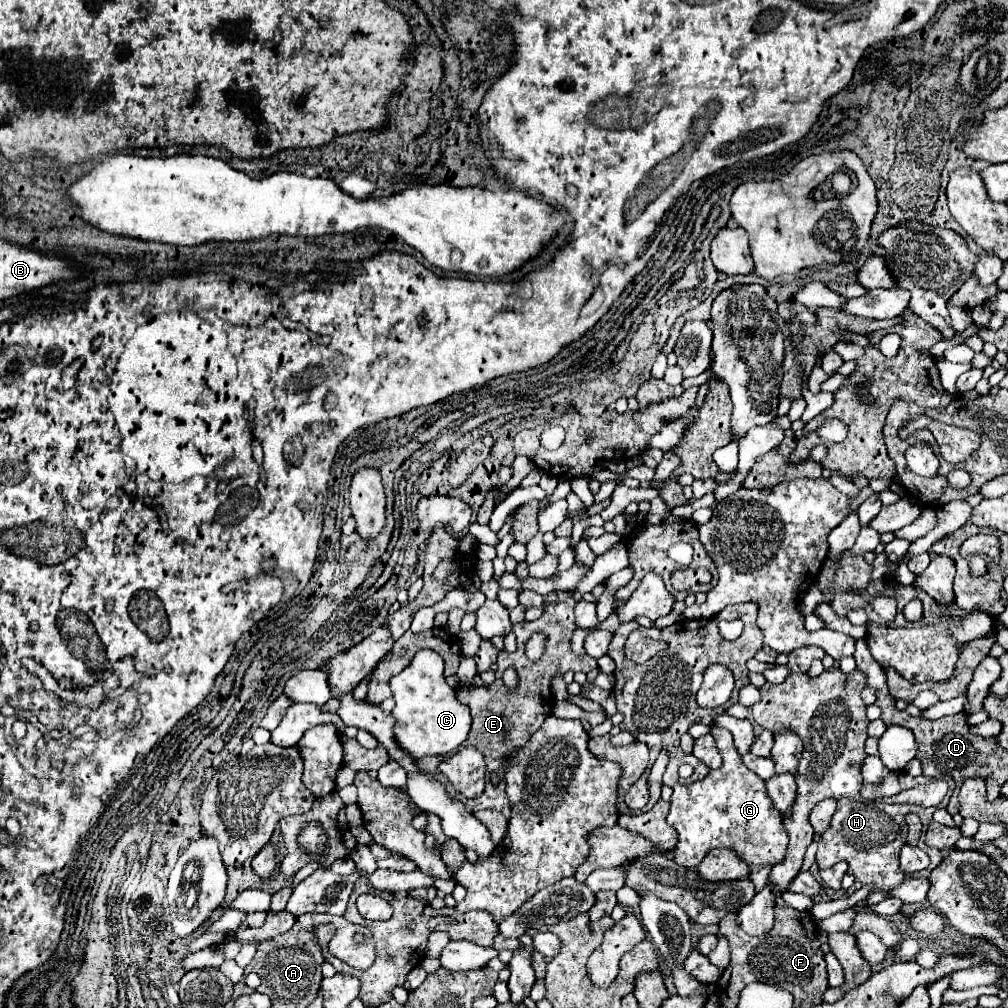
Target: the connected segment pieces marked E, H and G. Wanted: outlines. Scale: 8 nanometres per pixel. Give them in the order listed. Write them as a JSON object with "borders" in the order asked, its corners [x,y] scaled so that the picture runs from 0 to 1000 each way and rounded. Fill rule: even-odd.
{"borders":[[[[555,589],[555,595],[553,595],[553,597],[541,597],[539,601],[541,601],[541,607],[539,607],[539,611],[537,611],[535,615],[531,615],[531,617],[521,617],[521,615],[519,615],[519,617],[515,617],[515,619],[509,619],[509,627],[511,627],[511,631],[513,631],[513,645],[511,645],[511,647],[502,647],[499,645],[494,649],[492,656],[494,661],[493,671],[491,671],[491,677],[489,677],[489,679],[483,679],[483,681],[455,681],[455,683],[453,683],[453,692],[457,694],[457,698],[461,698],[461,700],[467,702],[467,710],[469,710],[469,722],[467,722],[465,732],[461,734],[459,740],[471,740],[471,742],[481,750],[481,756],[483,756],[483,762],[485,762],[485,766],[483,766],[483,780],[481,780],[481,786],[479,786],[475,792],[462,794],[454,792],[454,789],[451,790],[452,793],[461,798],[461,802],[465,802],[465,806],[473,806],[473,804],[479,804],[479,802],[489,802],[489,804],[495,804],[495,806],[499,806],[501,810],[505,810],[505,794],[503,794],[503,788],[501,788],[501,774],[499,774],[501,762],[499,762],[499,758],[497,758],[495,752],[497,752],[499,748],[507,748],[511,742],[519,742],[521,736],[523,736],[523,732],[525,732],[533,722],[537,722],[539,714],[547,708],[547,700],[549,700],[547,679],[549,679],[549,673],[551,673],[551,671],[559,671],[559,669],[564,667],[564,665],[568,665],[568,667],[580,667],[580,669],[582,669],[586,663],[592,661],[590,653],[586,653],[586,651],[572,651],[572,649],[568,649],[566,643],[564,643],[566,631],[568,631],[568,627],[570,627],[570,623],[572,623],[572,619],[570,619],[570,609],[568,609],[568,601],[570,601],[568,591],[566,591],[566,589],[559,589],[559,591]],[[529,627],[541,627],[541,629],[545,631],[543,645],[541,645],[541,649],[539,649],[539,653],[537,653],[535,657],[525,657],[523,651],[521,651],[521,637],[523,637],[523,633],[525,633]],[[505,661],[511,661],[513,667],[515,667],[515,683],[513,683],[513,685],[505,685],[503,681],[499,681],[498,669]],[[487,768],[495,768],[495,772],[497,772],[495,778],[489,778],[489,776],[487,776]]],[[[941,771],[940,778],[942,782],[939,789],[931,801],[915,802],[902,798],[846,796],[842,792],[830,794],[830,804],[826,808],[824,821],[813,833],[813,843],[811,843],[813,861],[822,861],[828,857],[828,853],[840,853],[842,865],[846,867],[846,871],[858,879],[866,879],[866,885],[882,885],[882,883],[890,881],[898,873],[898,867],[892,861],[892,845],[898,837],[896,833],[900,833],[900,821],[902,821],[898,815],[898,810],[902,807],[909,807],[916,816],[912,839],[917,844],[922,844],[920,847],[924,849],[922,860],[909,866],[909,870],[921,871],[923,864],[936,853],[936,847],[931,842],[923,841],[918,837],[918,825],[928,804],[939,801],[947,783],[947,775]]],[[[707,720],[705,728],[717,750],[717,760],[713,764],[703,764],[699,772],[688,778],[668,780],[666,804],[662,808],[662,815],[674,825],[674,837],[666,847],[668,855],[689,863],[703,843],[721,839],[729,843],[735,853],[739,853],[745,865],[747,861],[759,861],[759,857],[775,857],[781,841],[777,810],[771,806],[771,802],[767,802],[757,774],[739,762],[735,748],[727,742],[723,724]]]]}

